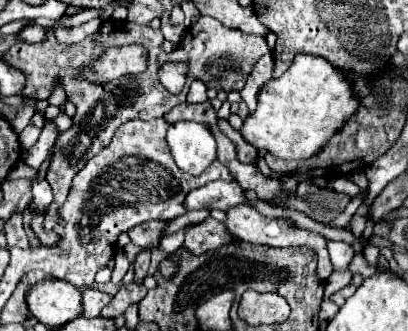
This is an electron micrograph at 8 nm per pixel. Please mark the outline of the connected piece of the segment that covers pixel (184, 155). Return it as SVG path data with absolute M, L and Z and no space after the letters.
M176 121L166 133L166 143L176 165L190 175L200 175L216 159L216 141L204 123Z

